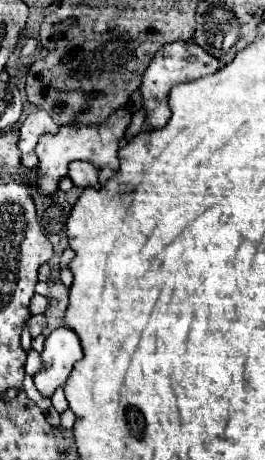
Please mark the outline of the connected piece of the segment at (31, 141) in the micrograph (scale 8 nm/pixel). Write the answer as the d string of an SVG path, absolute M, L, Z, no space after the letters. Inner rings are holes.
M34 109L26 121L20 127L20 141L18 149L22 151L22 165L24 167L36 167L38 157L34 153L34 147L38 139L46 133L58 133L60 125L44 111L44 109Z

